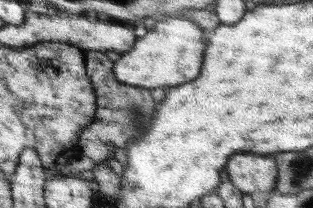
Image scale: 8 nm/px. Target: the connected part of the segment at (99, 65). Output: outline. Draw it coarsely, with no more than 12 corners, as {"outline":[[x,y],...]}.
{"outline":[[88,51],[98,96],[80,133],[96,163],[146,135],[155,116],[147,88],[116,80],[115,62]]}

